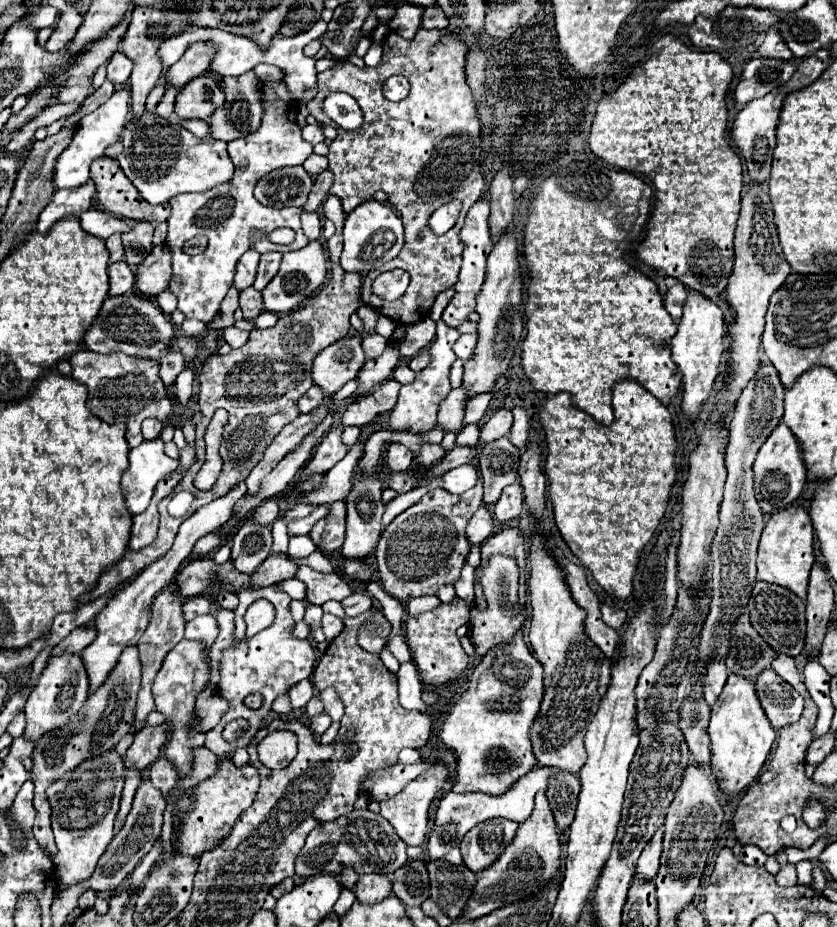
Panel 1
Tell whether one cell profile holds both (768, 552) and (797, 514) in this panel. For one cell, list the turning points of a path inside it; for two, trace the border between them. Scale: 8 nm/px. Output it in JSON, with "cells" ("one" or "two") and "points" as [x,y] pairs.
{"cells":"one","points":[[790,535]]}

